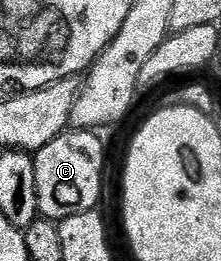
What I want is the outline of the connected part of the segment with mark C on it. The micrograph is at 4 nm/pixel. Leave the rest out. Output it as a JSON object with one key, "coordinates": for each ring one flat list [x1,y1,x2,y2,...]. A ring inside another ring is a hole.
{"coordinates":[[71,128,56,136,49,144,34,151,33,179,36,182,39,213,44,219,62,220,69,216,77,216,81,212,89,212,100,205,99,197,103,194,103,142,97,135,98,133,90,130]]}

